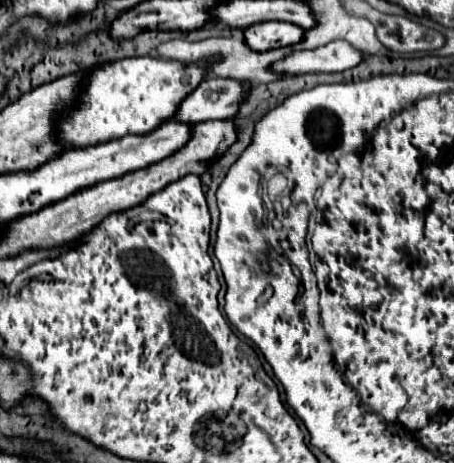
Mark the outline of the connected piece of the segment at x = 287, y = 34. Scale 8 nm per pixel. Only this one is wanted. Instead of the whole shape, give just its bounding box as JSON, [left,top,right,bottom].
[244,21,304,51]

